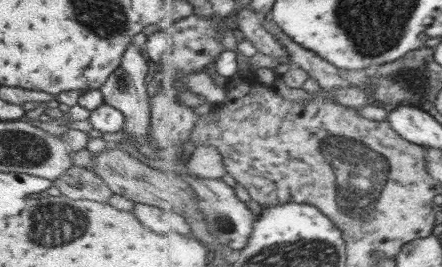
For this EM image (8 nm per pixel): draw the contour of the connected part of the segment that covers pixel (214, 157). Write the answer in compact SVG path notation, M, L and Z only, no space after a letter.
M201 145L192 149L189 169L193 175L214 180L225 177L229 172L224 155L213 145Z

